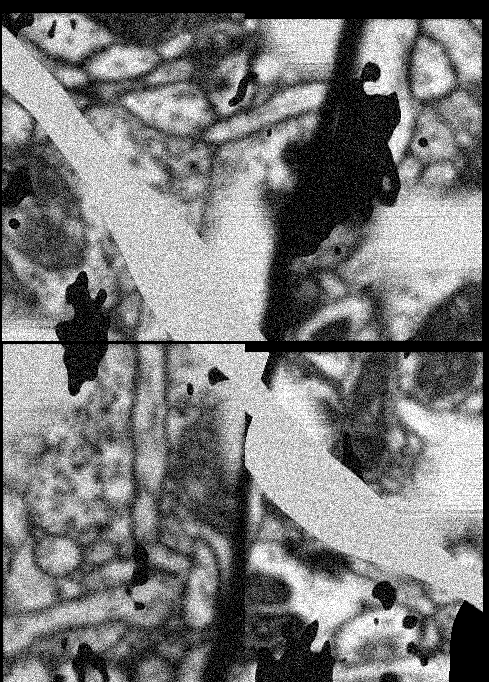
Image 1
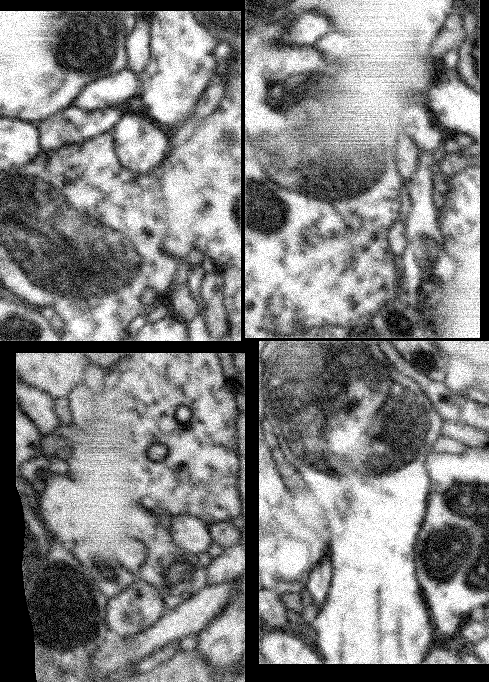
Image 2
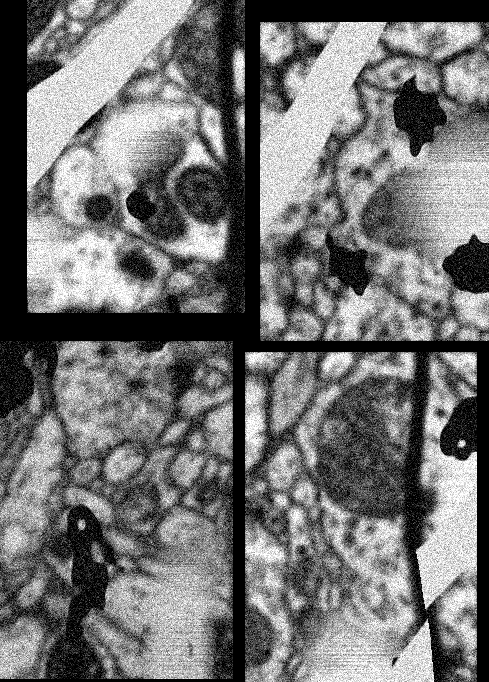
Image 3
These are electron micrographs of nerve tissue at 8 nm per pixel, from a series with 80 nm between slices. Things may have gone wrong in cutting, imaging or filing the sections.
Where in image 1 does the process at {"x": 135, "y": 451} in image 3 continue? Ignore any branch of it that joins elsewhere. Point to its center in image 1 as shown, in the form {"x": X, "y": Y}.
{"x": 59, "y": 556}

